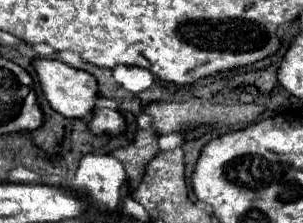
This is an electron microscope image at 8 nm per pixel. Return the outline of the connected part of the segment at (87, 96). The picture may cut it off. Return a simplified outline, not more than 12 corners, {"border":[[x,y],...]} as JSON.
{"border":[[34,60],[50,106],[86,118],[100,96],[92,74]]}

